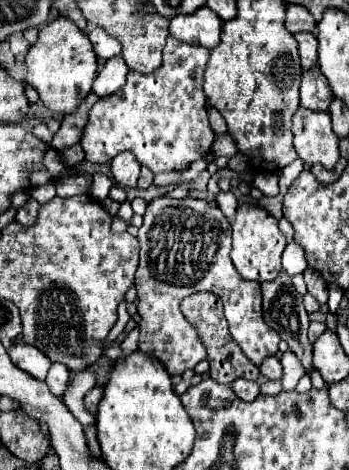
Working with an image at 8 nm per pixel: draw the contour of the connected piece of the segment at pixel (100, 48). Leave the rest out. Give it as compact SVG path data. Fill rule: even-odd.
M95 27L95 29L91 29L91 33L87 33L87 37L91 39L97 57L103 59L103 61L107 61L107 59L111 59L111 57L115 57L115 55L121 53L119 41L115 37L111 37L105 29Z

